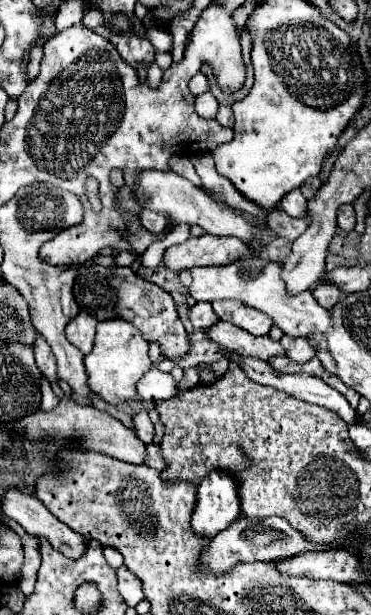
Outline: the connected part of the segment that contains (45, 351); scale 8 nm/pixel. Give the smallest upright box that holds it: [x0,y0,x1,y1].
[35,333,57,383]

